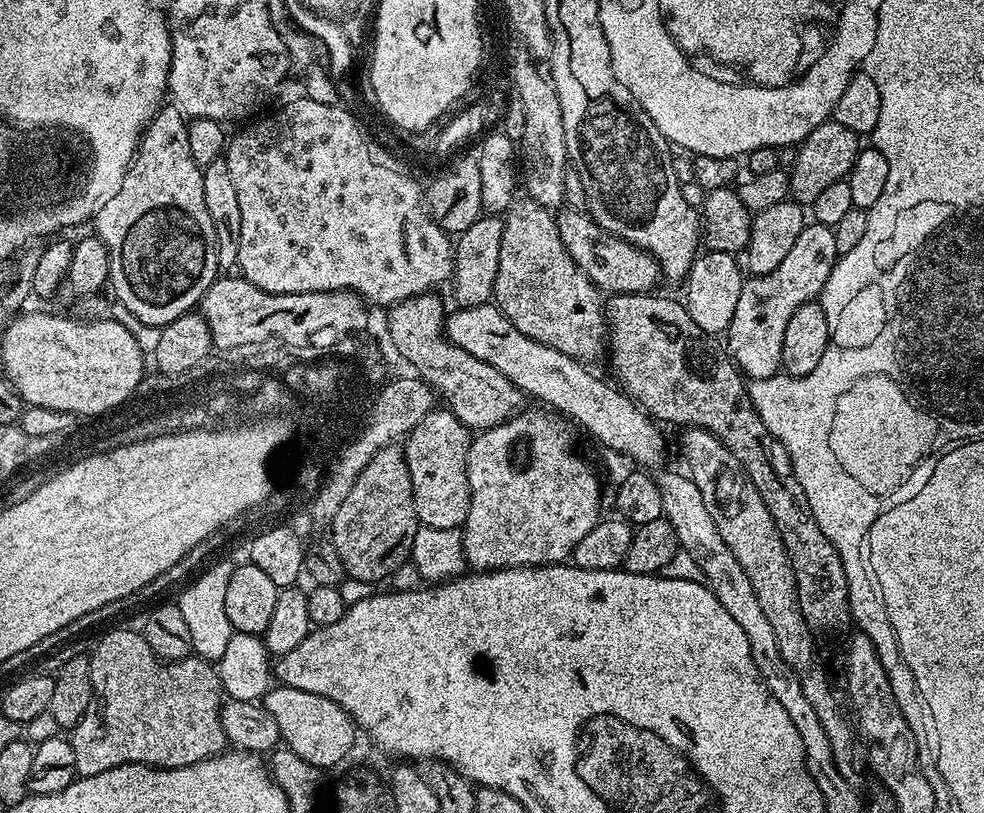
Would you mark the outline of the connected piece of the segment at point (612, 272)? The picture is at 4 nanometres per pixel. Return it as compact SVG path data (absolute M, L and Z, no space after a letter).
M564 206L555 213L558 234L562 234L562 246L570 250L570 258L586 275L591 278L596 287L604 294L619 294L621 292L651 293L656 283L661 283L660 269L655 260L638 246L602 230L598 222L579 208Z

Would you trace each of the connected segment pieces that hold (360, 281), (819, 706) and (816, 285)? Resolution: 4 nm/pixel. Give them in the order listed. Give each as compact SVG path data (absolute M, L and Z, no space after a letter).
M299 98L299 100L292 100L289 104L281 106L277 112L272 112L269 116L264 116L261 120L253 119L253 124L245 123L240 133L236 137L231 137L231 140L226 146L226 159L230 166L230 178L234 181L234 190L238 193L238 207L242 213L242 238L238 242L238 258L236 259L239 271L242 273L243 279L249 280L254 286L258 286L258 290L263 292L269 292L270 294L306 294L307 292L354 292L361 300L367 302L369 305L372 304L384 304L383 306L391 306L402 302L406 298L411 296L420 296L424 292L431 292L439 289L439 284L449 279L452 275L453 269L453 253L454 253L454 240L449 233L444 232L440 229L434 220L431 220L429 216L424 216L419 206L419 197L417 196L416 185L412 184L411 180L405 179L404 176L396 176L396 172L390 171L390 166L383 159L375 160L372 157L372 152L368 149L368 144L364 141L364 132L360 129L360 124L347 112L346 109L342 108L339 103L334 105L327 105L325 103L319 103L307 100L305 98Z
M690 427L681 432L684 433L680 436L680 448L688 463L687 476L702 493L702 502L706 502L710 518L714 518L714 526L718 526L722 542L730 546L730 554L734 554L742 570L746 570L746 578L750 578L750 586L754 586L754 598L758 598L762 614L766 614L774 635L778 637L778 650L782 650L786 666L794 670L794 678L798 678L802 685L803 696L809 700L814 714L818 714L818 722L822 722L822 728L830 738L839 773L846 778L846 782L850 782L850 786L863 789L863 784L867 785L870 780L868 757L865 749L856 745L857 729L853 725L852 729L847 718L840 713L840 700L832 689L832 680L816 657L817 637L802 614L792 563L786 554L786 546L782 546L778 526L774 526L774 518L770 518L770 510L766 510L766 502L762 502L762 494L758 494L758 486L754 486L742 462L738 462L738 458L734 458L734 454L730 454L730 450L726 450L724 443L714 434Z
M808 222L794 241L794 247L787 252L786 258L782 258L778 270L770 270L770 274L761 276L749 275L745 279L738 307L734 309L734 318L726 333L728 354L745 377L765 380L781 371L782 338L786 338L786 322L790 322L798 306L819 297L837 259L832 228L827 224Z

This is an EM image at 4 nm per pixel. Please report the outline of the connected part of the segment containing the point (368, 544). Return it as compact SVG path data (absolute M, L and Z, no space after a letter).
M393 442L378 450L378 454L374 454L374 458L366 462L366 466L358 474L358 482L350 486L350 494L346 494L342 506L338 506L338 514L334 514L330 521L330 543L338 550L338 558L342 558L345 577L376 586L379 585L379 580L387 581L400 567L409 563L417 527L408 463L404 457L403 447Z

